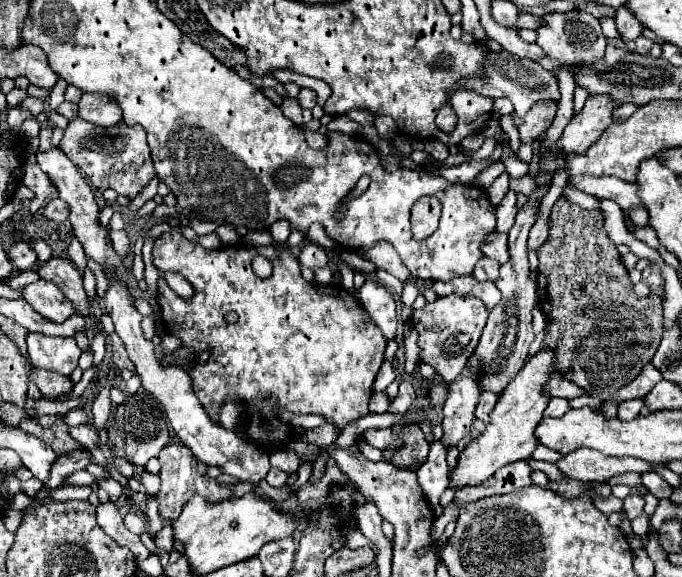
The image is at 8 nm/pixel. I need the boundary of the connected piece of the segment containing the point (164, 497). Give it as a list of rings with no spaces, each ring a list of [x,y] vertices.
[[[171,443],[167,445],[161,455],[159,455],[159,461],[161,461],[161,491],[157,493],[157,501],[159,501],[159,515],[165,519],[165,521],[175,521],[181,513],[181,507],[185,501],[189,501],[193,495],[201,495],[201,497],[207,497],[209,501],[219,501],[219,499],[227,499],[231,497],[231,487],[229,485],[221,485],[219,481],[215,479],[209,479],[207,477],[207,465],[201,463],[191,451],[189,447],[185,447],[183,443]]]

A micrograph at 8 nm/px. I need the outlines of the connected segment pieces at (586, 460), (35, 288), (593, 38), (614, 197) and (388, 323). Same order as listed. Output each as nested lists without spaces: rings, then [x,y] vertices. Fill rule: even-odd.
[[[581,447],[579,451],[573,451],[571,455],[561,457],[557,463],[557,469],[575,481],[597,481],[605,483],[607,479],[623,473],[651,473],[653,463],[643,459],[631,459],[631,457],[609,457],[595,449]]]
[[[37,281],[23,289],[25,301],[39,311],[43,317],[51,319],[53,323],[63,323],[71,315],[75,315],[75,309],[71,301],[63,295],[63,291],[53,281]]]
[[[567,11],[567,13],[547,13],[541,17],[541,25],[537,27],[537,45],[545,51],[545,55],[561,61],[561,63],[579,63],[581,67],[589,67],[595,59],[603,57],[607,47],[607,39],[601,31],[601,25],[595,17],[583,11]]]
[[[575,175],[569,177],[567,183],[587,195],[595,195],[599,199],[615,201],[623,211],[633,205],[639,205],[635,183],[627,183],[617,177],[593,177],[593,175]]]
[[[367,279],[365,285],[357,291],[357,297],[369,317],[379,325],[385,339],[395,339],[397,335],[397,303],[395,297],[377,281]]]

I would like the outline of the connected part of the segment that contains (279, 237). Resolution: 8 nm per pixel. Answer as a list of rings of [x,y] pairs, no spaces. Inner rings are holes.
[[[279,219],[279,221],[275,221],[275,223],[269,227],[269,231],[271,231],[271,235],[273,235],[273,239],[275,239],[277,243],[287,243],[287,237],[289,237],[289,233],[291,233],[291,225],[289,225],[287,219]]]

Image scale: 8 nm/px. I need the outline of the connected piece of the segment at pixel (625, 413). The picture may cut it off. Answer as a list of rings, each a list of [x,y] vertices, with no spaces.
[[[633,399],[633,401],[623,401],[619,405],[619,419],[633,419],[635,415],[639,415],[643,407],[643,399]]]

